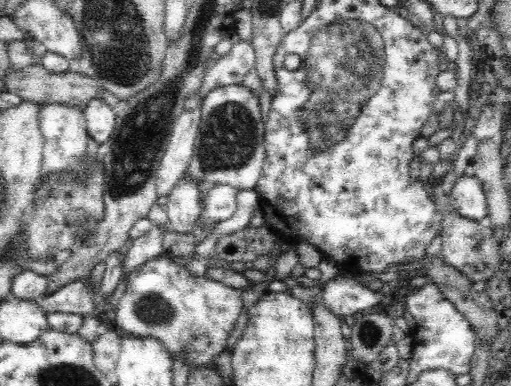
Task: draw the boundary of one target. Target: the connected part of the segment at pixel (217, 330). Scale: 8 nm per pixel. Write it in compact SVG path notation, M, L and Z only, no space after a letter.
M161 255L155 259L149 259L135 267L126 279L126 290L116 305L117 332L123 329L124 333L139 336L153 337L171 352L173 360L178 354L187 354L187 360L191 360L191 368L209 364L212 360L224 352L227 339L240 317L242 309L241 288L233 288L210 278L194 276L186 270L182 264L178 264L169 258L169 255Z

